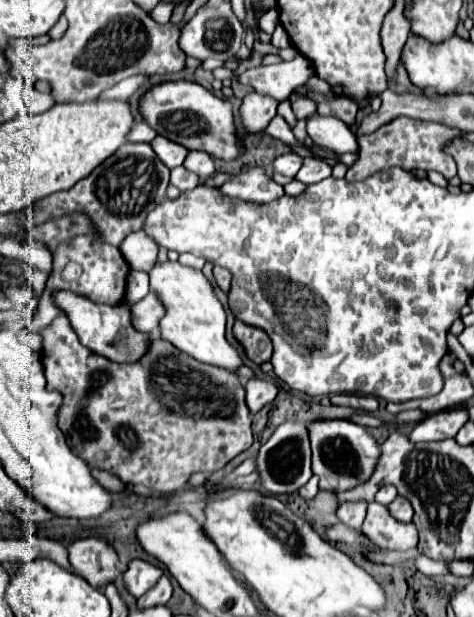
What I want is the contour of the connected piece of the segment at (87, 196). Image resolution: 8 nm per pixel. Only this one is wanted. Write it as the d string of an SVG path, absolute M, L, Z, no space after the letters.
M125 143L117 149L117 153L113 153L103 165L93 169L93 173L89 173L77 185L39 201L39 209L31 217L29 225L45 223L53 217L81 211L87 213L95 223L97 231L101 233L101 241L119 247L129 233L143 229L149 211L153 211L155 205L165 199L165 191L169 187L169 167L161 163L163 161L155 155L149 143Z

